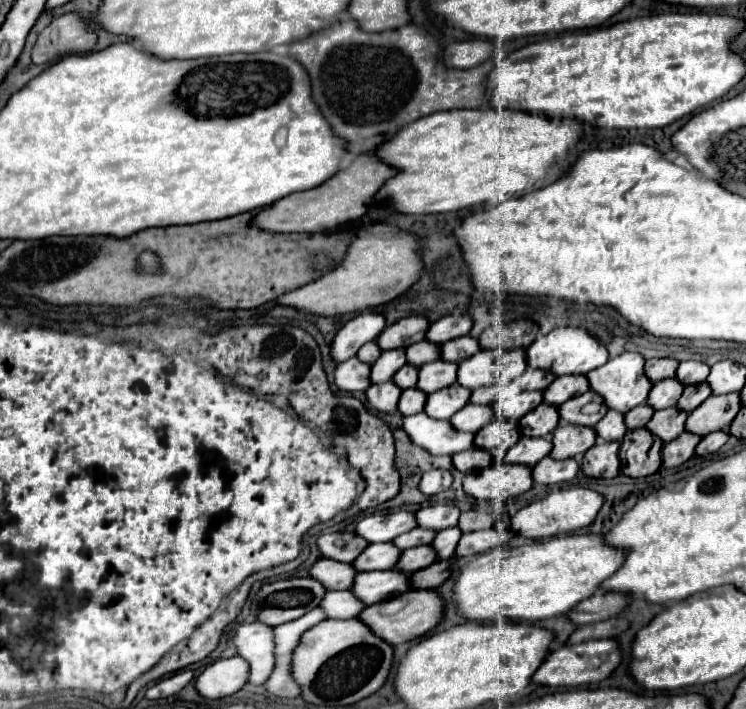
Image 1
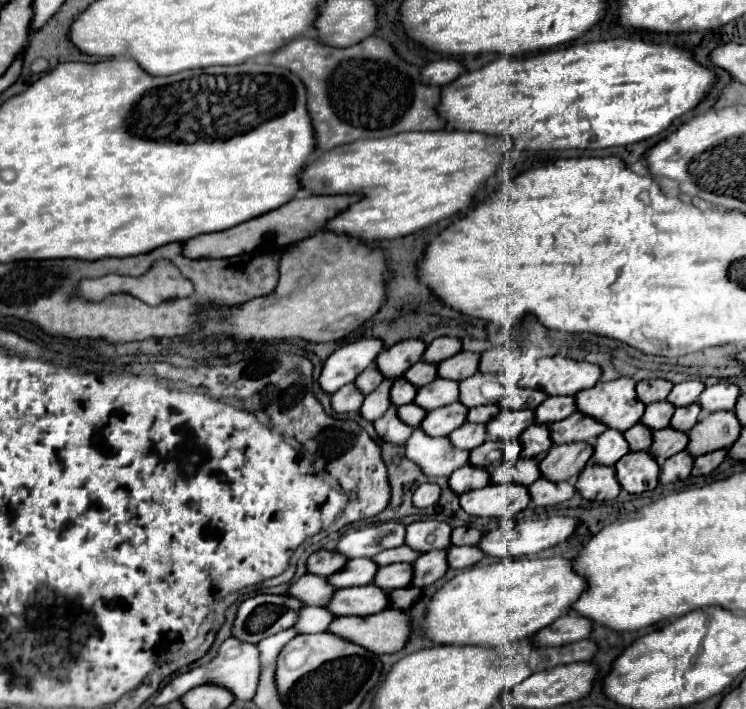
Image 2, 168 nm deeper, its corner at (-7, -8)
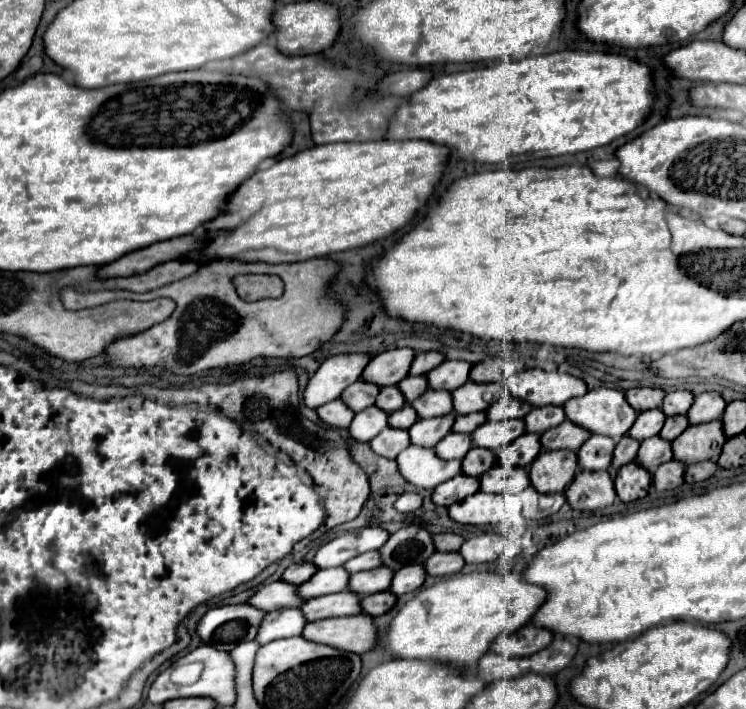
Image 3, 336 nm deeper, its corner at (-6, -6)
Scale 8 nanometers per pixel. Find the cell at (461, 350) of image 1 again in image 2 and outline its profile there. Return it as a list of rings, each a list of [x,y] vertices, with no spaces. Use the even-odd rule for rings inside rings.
[[[460,351],[454,357],[450,357],[438,365],[438,375],[444,379],[452,379],[452,381],[468,379],[478,371],[478,361],[480,361],[478,353]]]

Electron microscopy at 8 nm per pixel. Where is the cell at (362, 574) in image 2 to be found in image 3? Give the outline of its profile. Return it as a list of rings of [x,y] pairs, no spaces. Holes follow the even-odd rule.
[[[329,567],[319,569],[309,581],[299,585],[299,595],[303,599],[313,599],[329,593],[339,593],[349,587],[351,573],[345,567]]]

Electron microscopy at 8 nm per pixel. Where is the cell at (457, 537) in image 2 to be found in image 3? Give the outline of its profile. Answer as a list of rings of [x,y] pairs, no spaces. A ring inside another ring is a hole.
[[[439,533],[433,537],[437,551],[457,551],[463,545],[463,537],[455,533]]]

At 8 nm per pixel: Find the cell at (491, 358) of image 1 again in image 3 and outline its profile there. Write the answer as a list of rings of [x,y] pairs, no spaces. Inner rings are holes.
[[[469,379],[465,385],[457,387],[453,391],[455,413],[467,415],[467,413],[475,413],[475,411],[485,411],[489,407],[489,403],[483,401],[485,391],[491,391],[495,395],[495,399],[501,397],[499,383],[475,383]]]

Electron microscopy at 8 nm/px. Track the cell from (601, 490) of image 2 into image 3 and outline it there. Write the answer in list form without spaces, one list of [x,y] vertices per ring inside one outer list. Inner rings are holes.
[[[579,471],[565,491],[573,509],[593,511],[607,507],[615,501],[617,493],[607,471]]]

